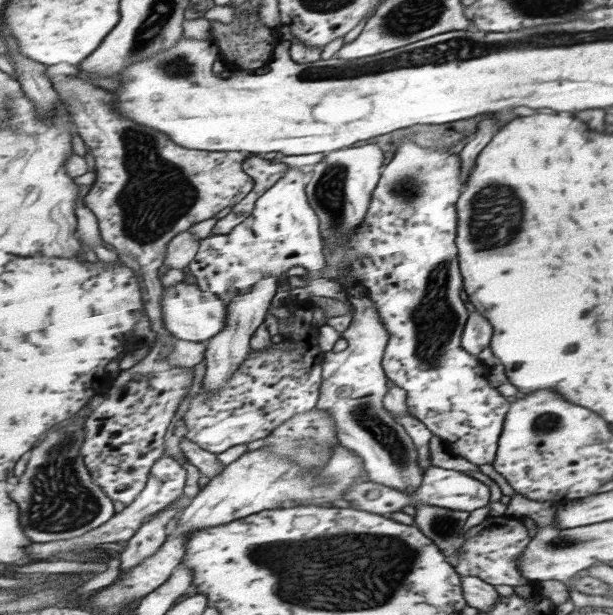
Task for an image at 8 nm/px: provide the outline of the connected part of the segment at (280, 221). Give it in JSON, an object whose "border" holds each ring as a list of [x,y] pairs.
{"border":[[[289,167],[289,171],[280,181],[270,188],[258,201],[253,215],[237,225],[228,235],[212,234],[201,241],[198,255],[189,265],[200,291],[214,293],[219,299],[229,303],[239,295],[253,291],[255,285],[267,275],[281,277],[286,271],[298,265],[308,271],[320,271],[327,265],[325,241],[321,232],[321,221],[307,194],[307,185],[311,176],[302,167]]]}

